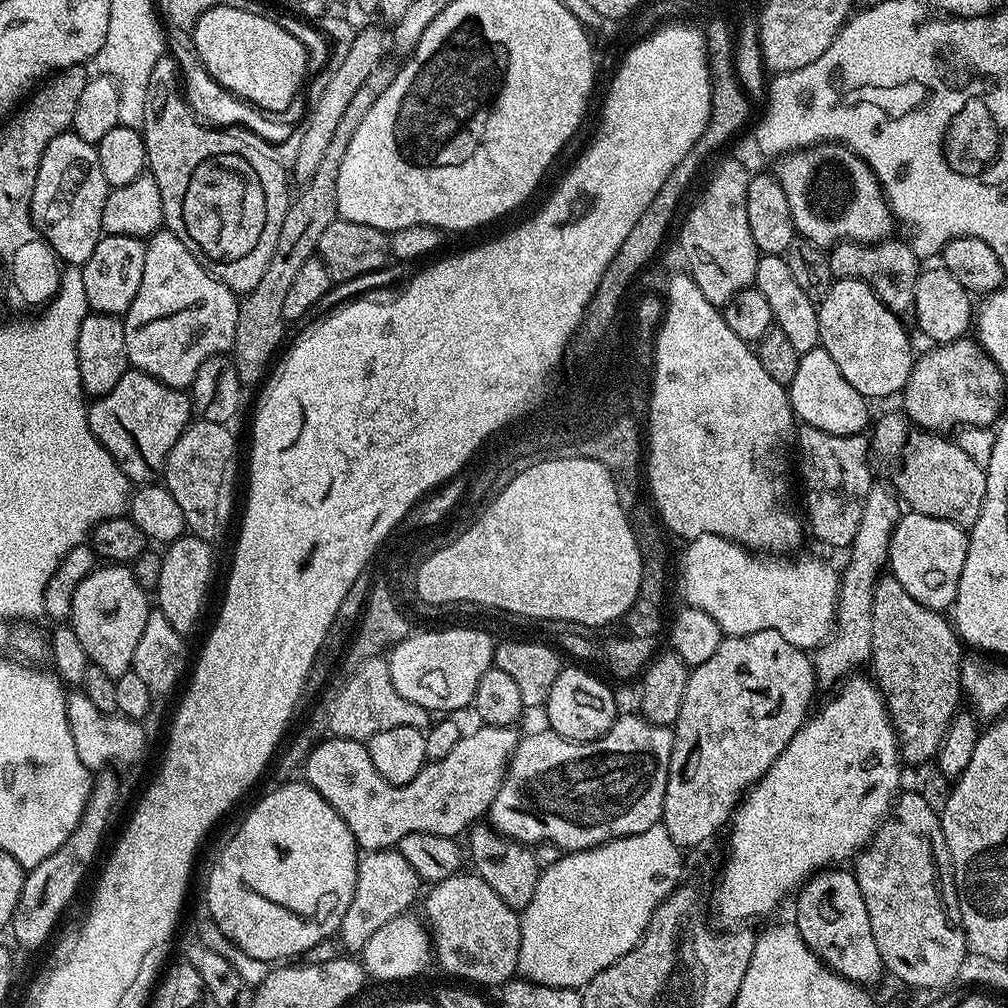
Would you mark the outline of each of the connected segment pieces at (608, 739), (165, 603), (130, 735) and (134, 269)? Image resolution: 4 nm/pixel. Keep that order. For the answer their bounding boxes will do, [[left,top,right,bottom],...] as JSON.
[[486,714,673,853],[154,534,212,634],[66,690,144,773],[82,235,147,317]]

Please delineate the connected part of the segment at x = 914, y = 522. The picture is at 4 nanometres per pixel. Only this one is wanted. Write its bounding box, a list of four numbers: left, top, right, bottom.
[887,511,969,613]

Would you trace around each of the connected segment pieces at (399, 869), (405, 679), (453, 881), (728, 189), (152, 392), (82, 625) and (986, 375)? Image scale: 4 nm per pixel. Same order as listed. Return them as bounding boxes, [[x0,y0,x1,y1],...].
[[338,850,422,953],[387,628,494,714],[424,872,521,987],[680,160,761,306],[88,370,194,486],[70,562,149,678],[902,338,1006,434]]

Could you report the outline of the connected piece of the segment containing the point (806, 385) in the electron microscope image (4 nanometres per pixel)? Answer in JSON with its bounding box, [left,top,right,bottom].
[787,347,869,436]

